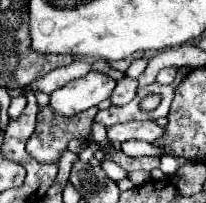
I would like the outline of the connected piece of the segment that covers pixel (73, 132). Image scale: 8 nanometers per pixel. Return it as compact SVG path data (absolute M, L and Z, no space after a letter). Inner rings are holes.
M49 105L41 109L41 115L37 117L37 129L27 141L27 151L37 161L57 161L61 151L67 147L71 139L95 142L92 137L91 123L99 109L89 109L87 113L73 115L73 117L57 117Z

